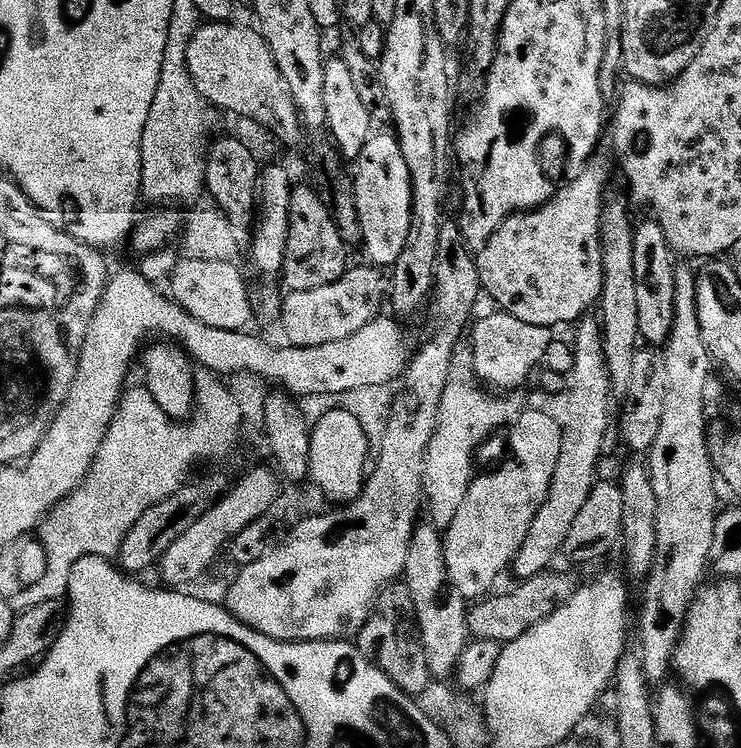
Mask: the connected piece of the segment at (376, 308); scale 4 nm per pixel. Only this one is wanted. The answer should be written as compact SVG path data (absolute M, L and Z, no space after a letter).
M349 267L344 277L330 286L318 286L305 292L288 292L282 300L282 321L287 343L293 348L326 346L358 334L362 326L381 315L380 307L386 304L386 282L379 267Z

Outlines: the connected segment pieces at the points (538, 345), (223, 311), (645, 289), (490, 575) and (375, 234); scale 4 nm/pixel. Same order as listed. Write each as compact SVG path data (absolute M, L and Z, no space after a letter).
M503 310L496 312L473 325L474 368L481 383L490 384L488 386L493 389L510 390L520 387L533 371L533 374L537 371L536 366L545 361L547 350L556 336L553 329L522 322Z
M194 255L177 259L176 268L171 272L171 299L186 309L198 322L218 330L244 332L254 318L254 300L248 297L248 284L240 273L240 264L230 261L206 261Z
M649 218L635 225L634 269L637 274L638 314L634 318L635 327L652 344L663 345L675 324L675 282L678 267L672 259L672 243L666 238L666 230L659 220Z
M528 410L520 418L518 416L515 419L513 426L510 438L510 460L501 470L473 479L458 516L448 527L444 536L449 585L464 600L470 600L470 598L479 600L489 595L504 570L513 565L517 553L524 545L534 518L548 497L554 470L561 456L563 429L557 419L555 421L540 410Z
M395 135L369 136L362 154L354 162L356 168L356 205L358 206L358 218L362 226L362 248L368 251L368 256L373 265L393 266L398 262L402 252L406 250L408 239L412 237L412 178L406 164L406 158L400 149L399 139Z

